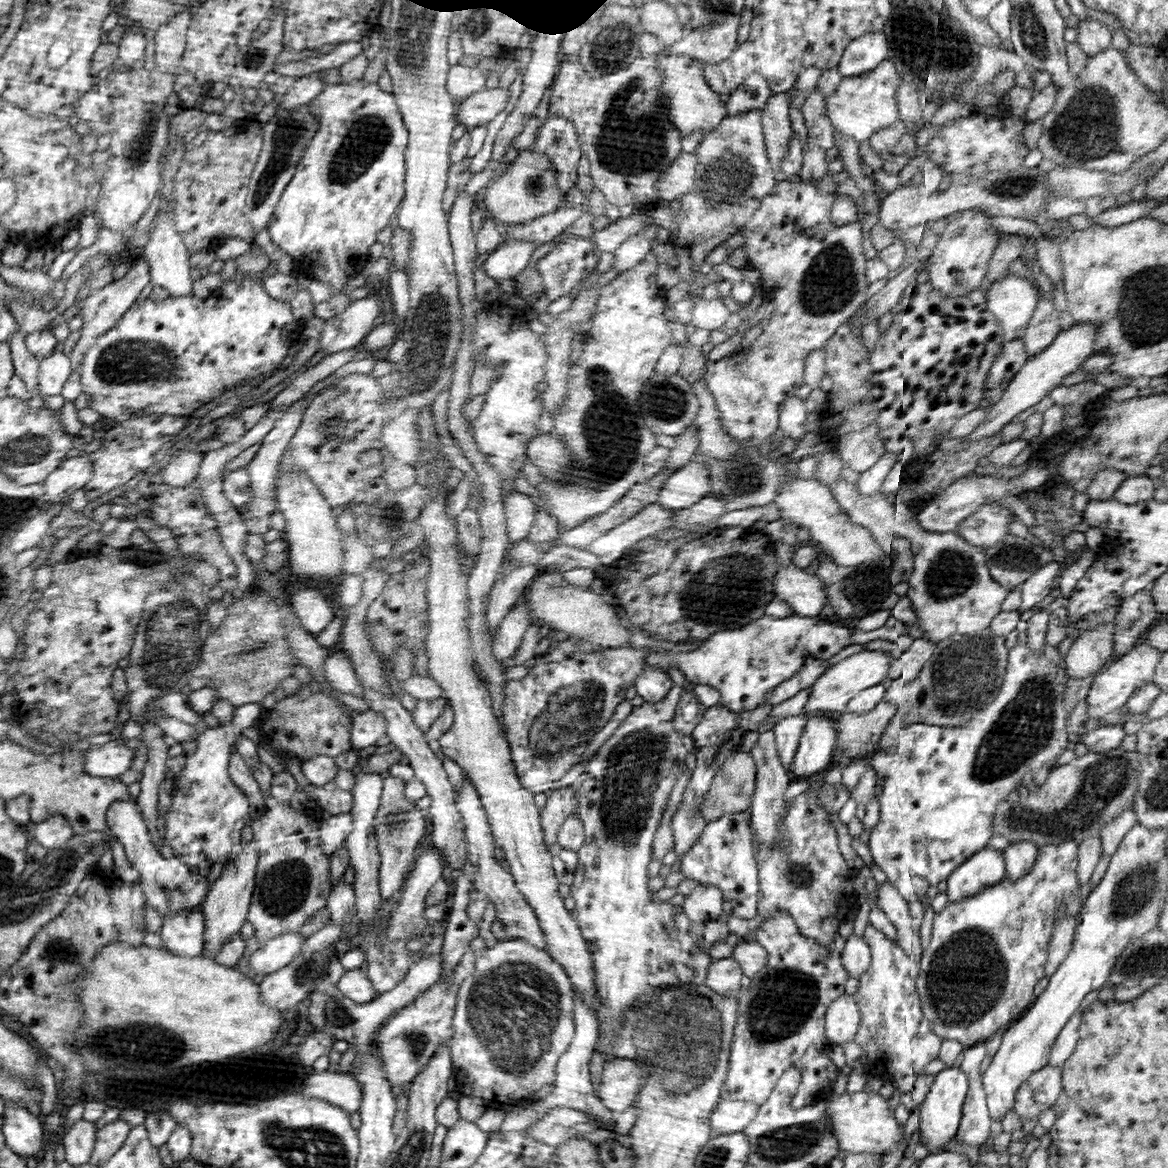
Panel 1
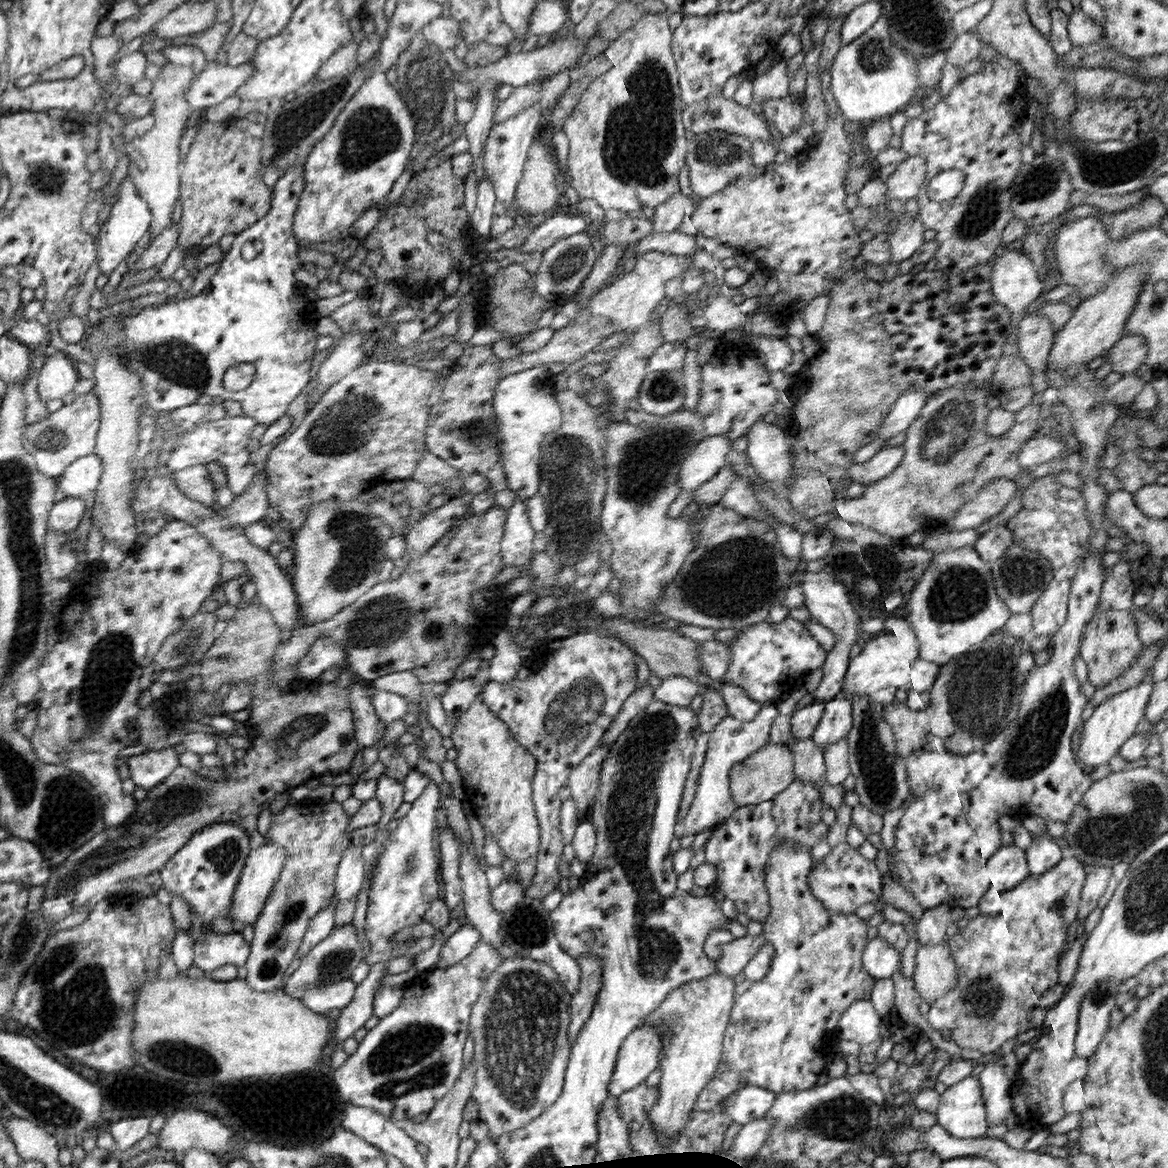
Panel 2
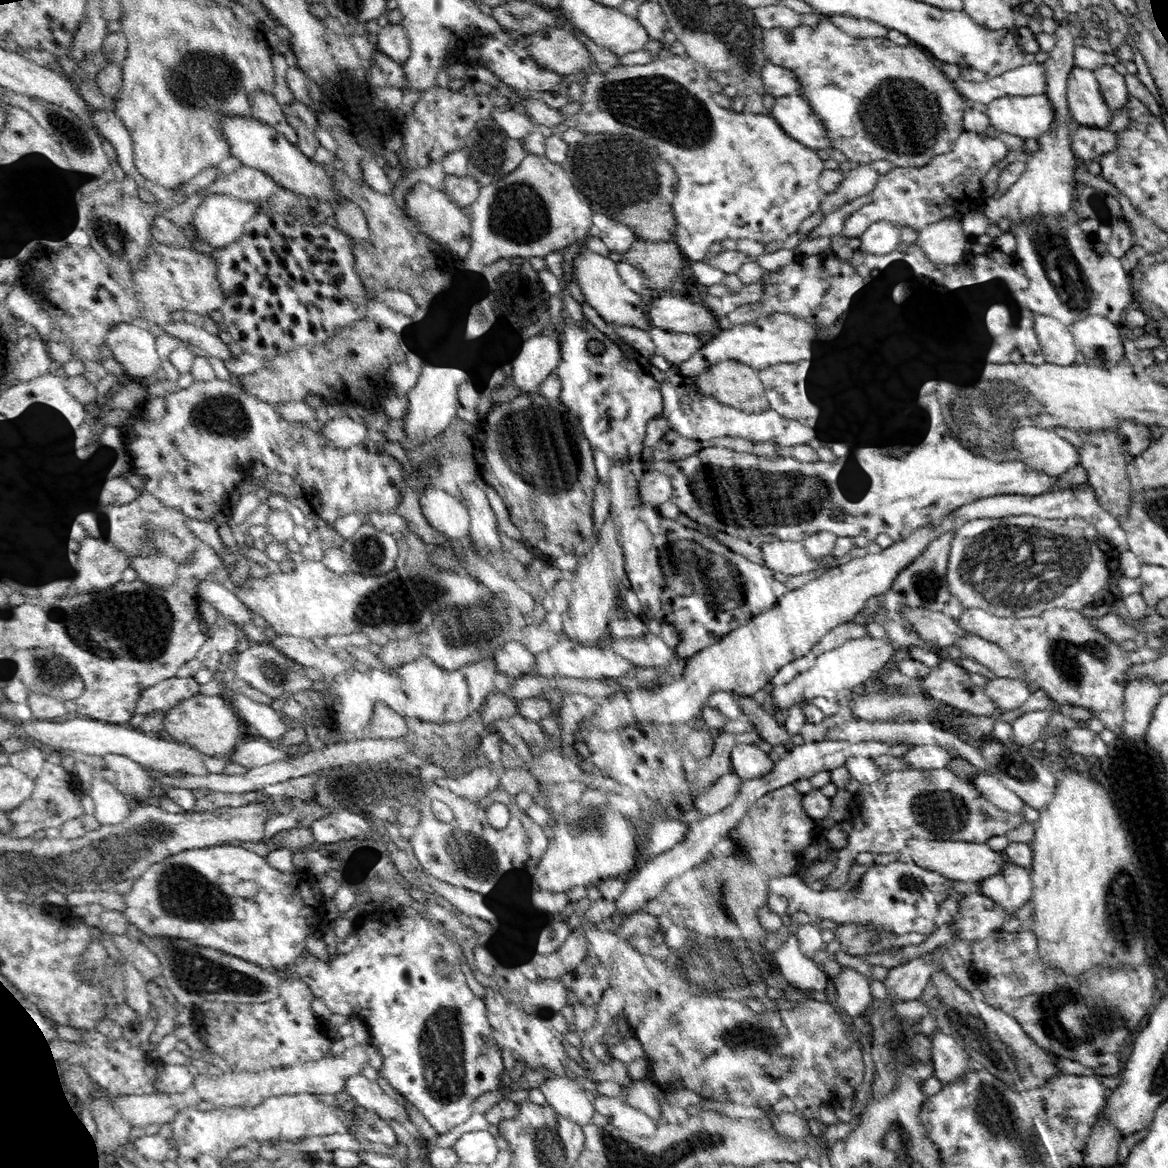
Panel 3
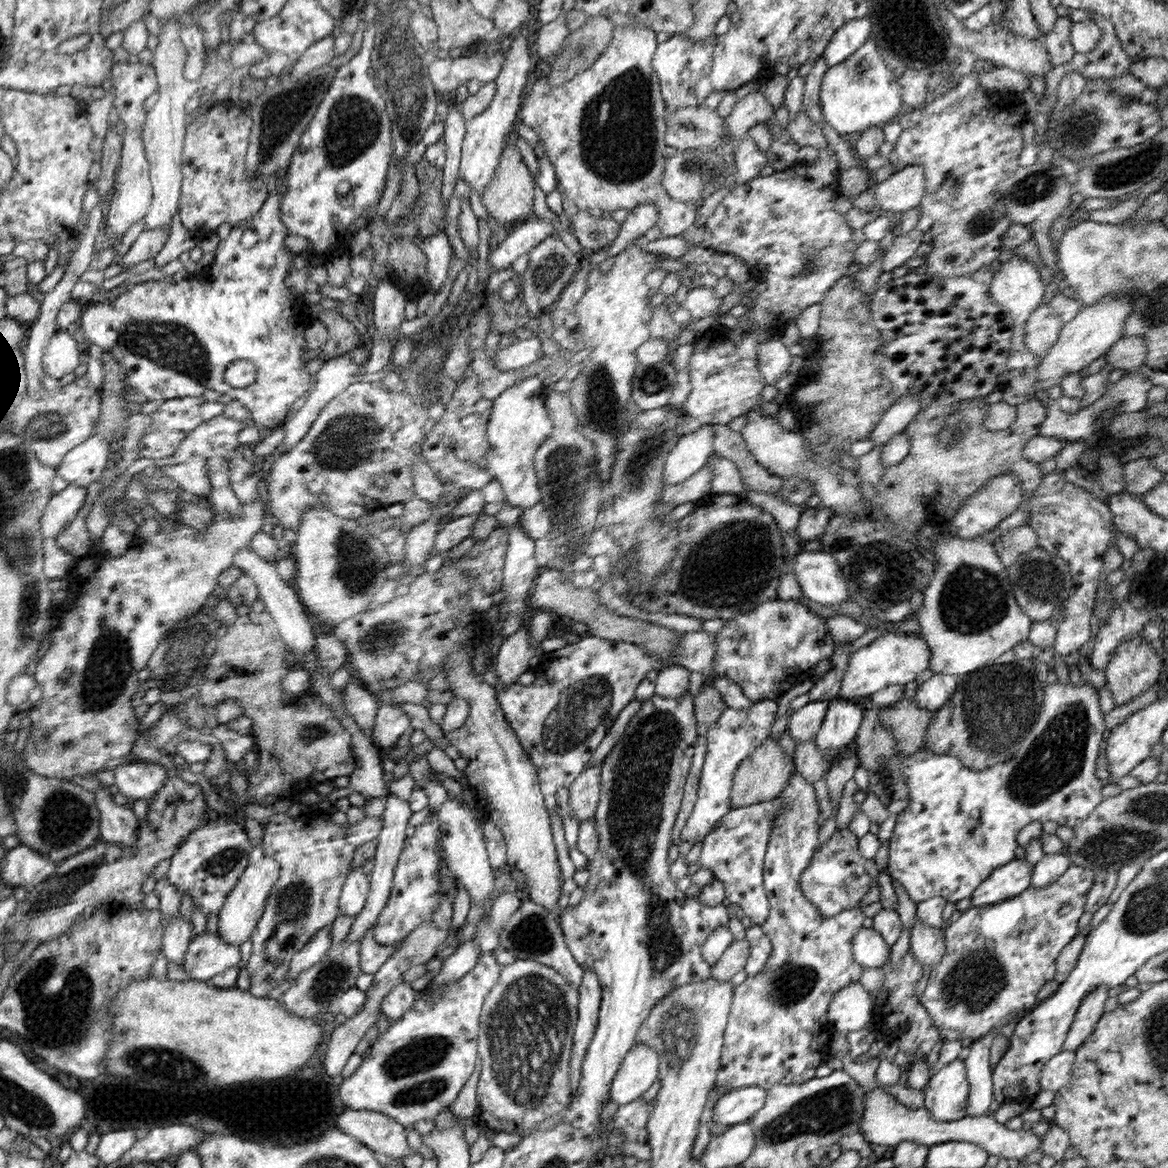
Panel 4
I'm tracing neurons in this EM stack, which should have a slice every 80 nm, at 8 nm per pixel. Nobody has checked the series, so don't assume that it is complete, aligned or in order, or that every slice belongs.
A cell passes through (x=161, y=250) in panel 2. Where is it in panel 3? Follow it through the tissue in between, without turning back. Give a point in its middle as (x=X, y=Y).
(x=368, y=1093)

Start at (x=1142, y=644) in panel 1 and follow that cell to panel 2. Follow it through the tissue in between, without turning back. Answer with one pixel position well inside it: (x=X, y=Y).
(x=1115, y=722)

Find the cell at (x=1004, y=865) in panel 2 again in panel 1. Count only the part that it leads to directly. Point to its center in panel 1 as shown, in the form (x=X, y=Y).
(x=987, y=869)

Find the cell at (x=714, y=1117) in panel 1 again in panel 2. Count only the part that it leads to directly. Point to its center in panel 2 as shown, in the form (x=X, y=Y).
(x=751, y=1103)

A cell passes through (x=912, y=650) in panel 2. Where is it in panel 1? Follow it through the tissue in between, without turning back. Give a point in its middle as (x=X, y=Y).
(x=840, y=683)

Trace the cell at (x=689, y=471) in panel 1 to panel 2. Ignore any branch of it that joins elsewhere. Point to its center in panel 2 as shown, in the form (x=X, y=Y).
(x=710, y=457)

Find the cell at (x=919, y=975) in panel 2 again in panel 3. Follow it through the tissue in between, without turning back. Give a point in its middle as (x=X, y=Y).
(x=860, y=181)

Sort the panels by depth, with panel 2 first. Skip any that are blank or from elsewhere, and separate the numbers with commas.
2, 4, 3, 1

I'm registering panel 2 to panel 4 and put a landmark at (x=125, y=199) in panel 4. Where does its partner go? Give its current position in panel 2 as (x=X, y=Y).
(x=120, y=219)

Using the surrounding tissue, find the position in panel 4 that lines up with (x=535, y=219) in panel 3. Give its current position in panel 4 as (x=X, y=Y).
(x=963, y=612)

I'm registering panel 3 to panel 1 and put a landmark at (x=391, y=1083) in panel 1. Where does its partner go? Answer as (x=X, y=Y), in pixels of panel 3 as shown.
(x=1116, y=666)

